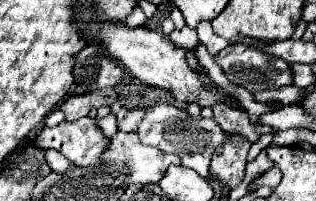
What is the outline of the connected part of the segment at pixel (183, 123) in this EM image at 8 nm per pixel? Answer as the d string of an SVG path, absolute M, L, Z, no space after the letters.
M154 102L154 104L150 104L146 108L146 114L144 114L142 122L138 124L136 132L138 132L138 138L140 138L142 144L148 144L148 146L154 146L162 152L180 156L182 166L196 170L200 176L208 176L212 152L228 138L228 134L220 128L220 124L216 120L188 116L186 112L182 112L172 102Z

